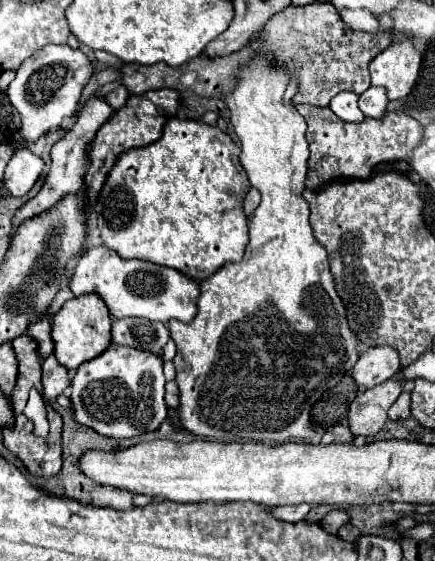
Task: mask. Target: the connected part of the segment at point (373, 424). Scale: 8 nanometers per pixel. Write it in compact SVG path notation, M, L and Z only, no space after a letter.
M388 379L382 385L376 385L364 393L360 393L348 411L348 423L354 437L374 437L388 419L390 405L402 393L404 383L396 379Z

